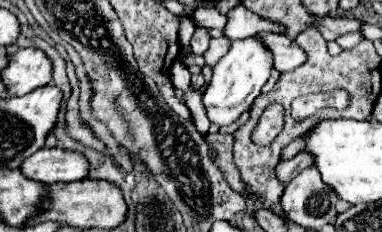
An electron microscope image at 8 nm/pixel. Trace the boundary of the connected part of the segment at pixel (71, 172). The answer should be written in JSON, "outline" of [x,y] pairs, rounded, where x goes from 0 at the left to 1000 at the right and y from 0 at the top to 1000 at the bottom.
{"outline":[[[110,638],[89,655],[52,707],[52,733],[68,767],[94,776],[105,793],[141,793],[141,784],[199,784],[220,776],[230,741],[225,681],[188,647],[157,638]]]}

